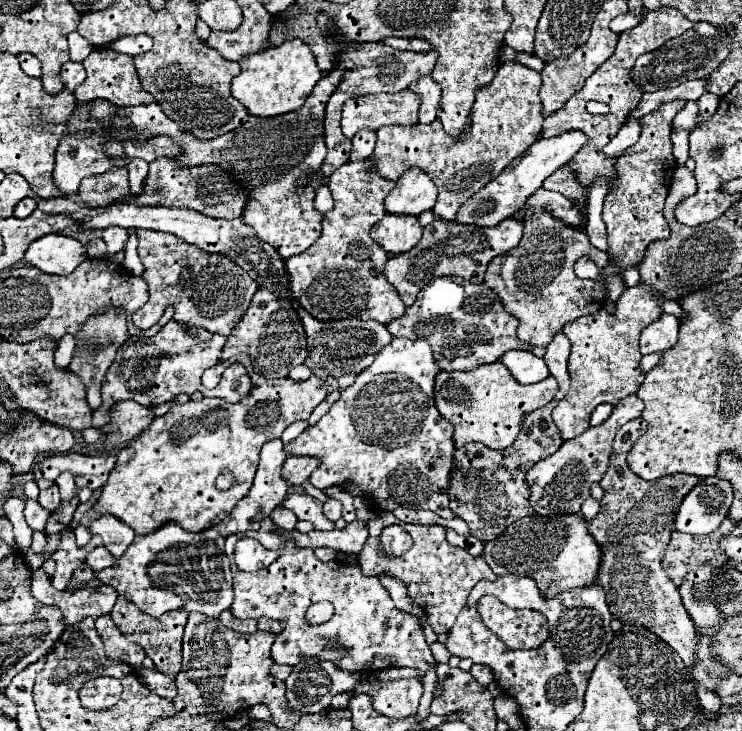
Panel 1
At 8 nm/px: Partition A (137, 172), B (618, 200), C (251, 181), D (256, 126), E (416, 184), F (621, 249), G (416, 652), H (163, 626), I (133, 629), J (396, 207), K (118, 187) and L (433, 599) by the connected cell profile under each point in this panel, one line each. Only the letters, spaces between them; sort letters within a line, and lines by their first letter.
A
B F
C D
E J
G
H I
K
L

